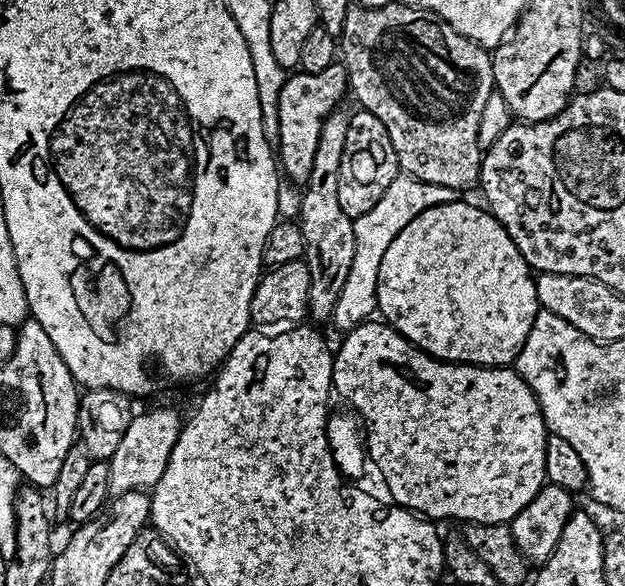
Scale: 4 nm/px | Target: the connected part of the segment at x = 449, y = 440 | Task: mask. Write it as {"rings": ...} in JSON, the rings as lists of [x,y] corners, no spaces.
{"rings":[[[369,321],[366,323],[357,323],[343,336],[344,339],[340,343],[340,348],[337,346],[334,351],[334,358],[332,361],[332,385],[337,396],[341,395],[350,406],[351,410],[362,420],[363,430],[366,432],[366,450],[367,458],[370,460],[371,466],[377,467],[380,470],[380,475],[384,478],[384,483],[388,486],[388,491],[392,494],[391,502],[398,507],[406,507],[409,511],[414,511],[418,515],[423,515],[429,521],[441,521],[440,519],[460,519],[464,523],[503,523],[505,525],[511,524],[512,519],[518,513],[522,513],[522,509],[526,509],[526,505],[530,505],[530,501],[534,501],[534,497],[546,485],[544,474],[546,473],[546,441],[550,437],[546,416],[540,411],[540,401],[537,399],[534,392],[532,392],[526,385],[524,376],[519,371],[513,369],[511,366],[507,367],[477,367],[471,363],[446,363],[443,359],[435,359],[433,355],[426,354],[425,351],[420,351],[409,341],[406,337],[402,337],[395,331],[395,329],[388,323],[383,321]]]}

